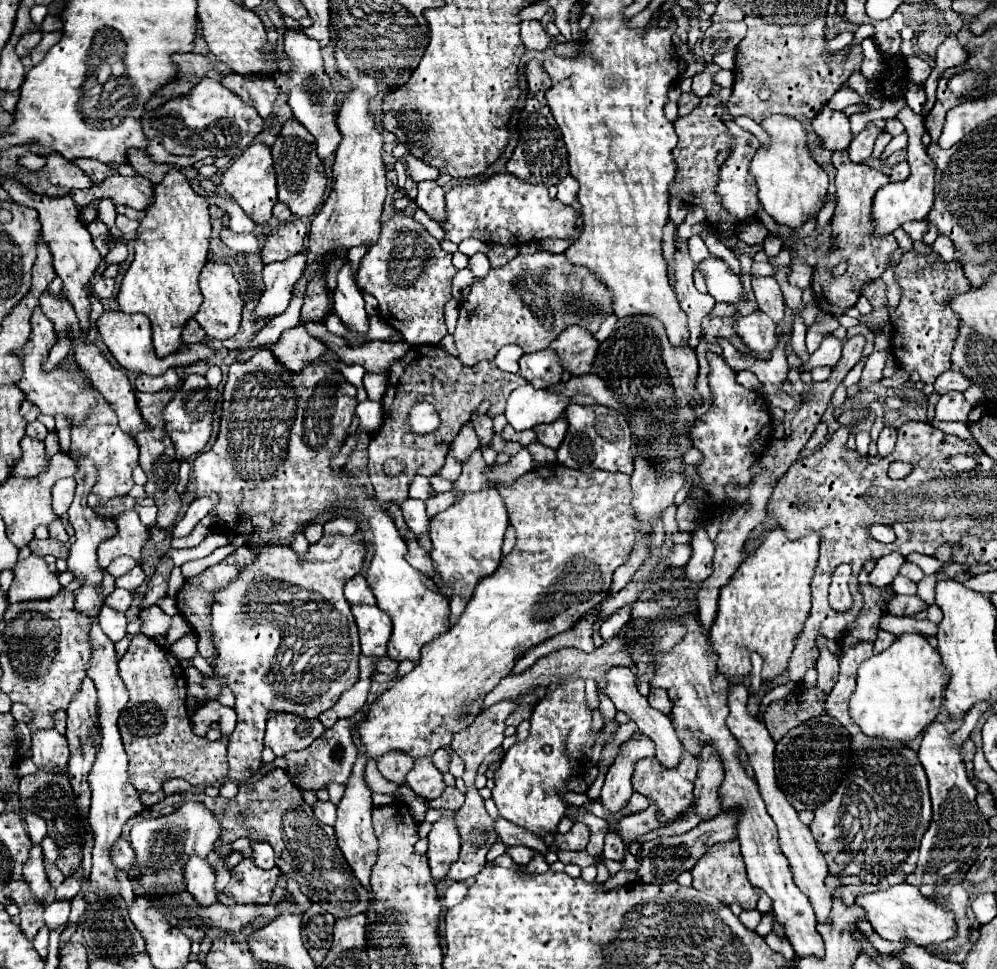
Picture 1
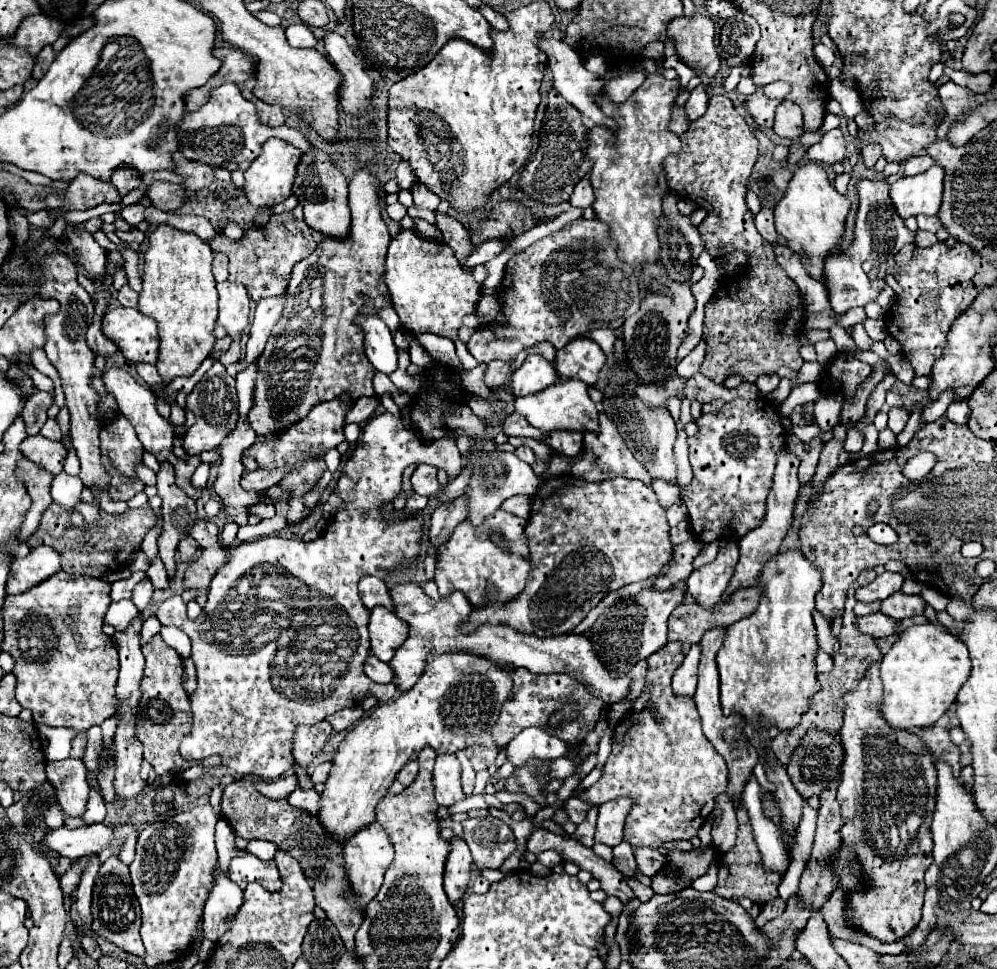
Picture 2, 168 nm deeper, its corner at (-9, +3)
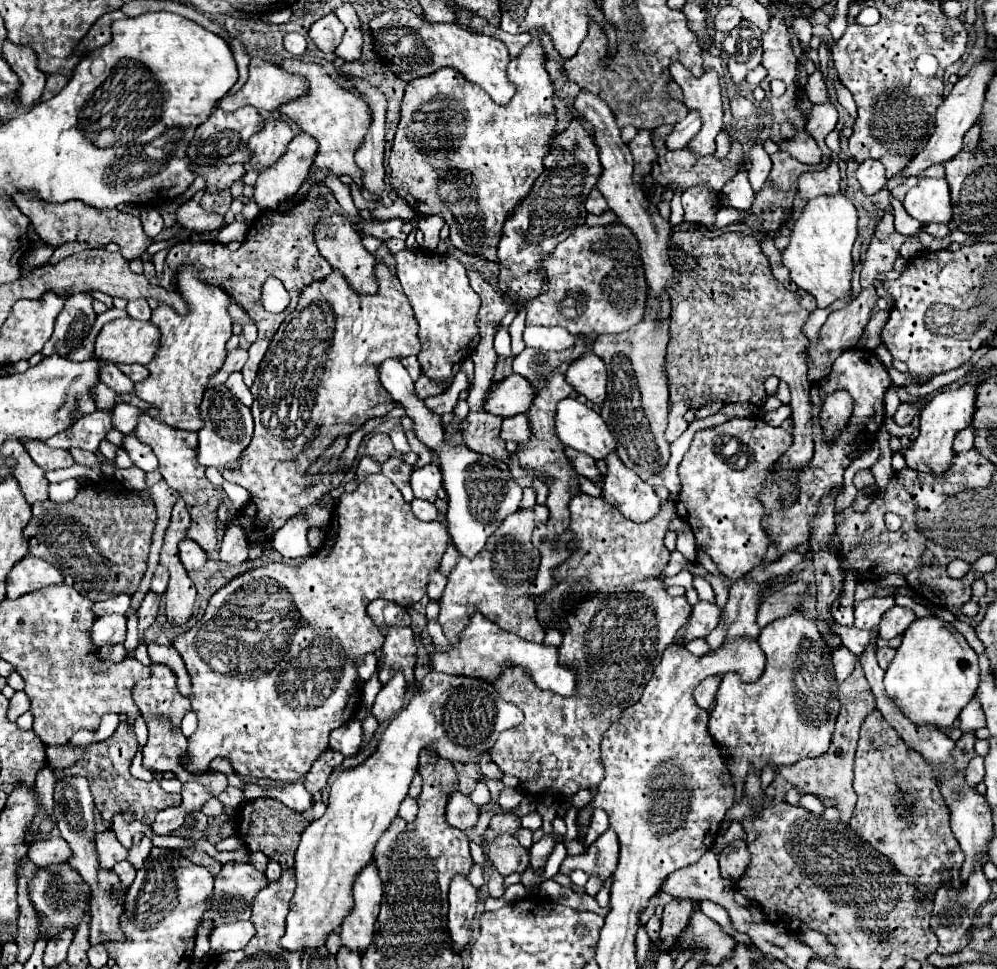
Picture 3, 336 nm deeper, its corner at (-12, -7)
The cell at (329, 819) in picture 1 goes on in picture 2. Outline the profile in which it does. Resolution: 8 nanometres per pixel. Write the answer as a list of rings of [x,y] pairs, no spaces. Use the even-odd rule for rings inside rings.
[[[297,787],[297,789],[289,795],[291,805],[295,805],[295,807],[299,807],[299,809],[307,809],[309,813],[317,813],[317,811],[319,811],[319,799],[321,799],[321,795],[319,795],[315,789],[305,791],[305,789],[301,789],[301,787]]]

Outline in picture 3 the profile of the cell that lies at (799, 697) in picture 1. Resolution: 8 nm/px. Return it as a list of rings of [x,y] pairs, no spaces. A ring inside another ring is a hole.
[[[856,663],[854,673],[840,683],[838,689],[838,699],[842,703],[840,715],[836,719],[836,731],[834,731],[834,739],[832,745],[828,749],[828,753],[820,755],[818,759],[802,759],[790,767],[780,767],[778,773],[788,779],[792,785],[806,785],[806,791],[812,795],[820,795],[820,797],[832,797],[836,799],[836,809],[840,811],[840,821],[848,823],[856,805],[856,793],[852,789],[852,765],[854,765],[854,751],[856,751],[856,743],[858,743],[858,731],[860,725],[864,723],[864,719],[876,711],[876,699],[870,691],[870,685],[866,683],[866,677],[862,675],[860,663]]]

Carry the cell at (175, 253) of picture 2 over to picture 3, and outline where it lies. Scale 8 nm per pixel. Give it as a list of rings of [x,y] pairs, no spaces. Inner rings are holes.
[[[190,267],[178,271],[178,281],[178,293],[186,299],[190,313],[178,315],[164,303],[152,311],[150,321],[160,329],[162,341],[156,357],[146,365],[150,377],[136,383],[136,395],[160,411],[158,421],[174,429],[200,431],[204,421],[200,419],[198,405],[202,403],[208,379],[222,369],[226,361],[226,343],[232,337],[232,319],[228,315],[230,295],[214,285],[198,283]]]

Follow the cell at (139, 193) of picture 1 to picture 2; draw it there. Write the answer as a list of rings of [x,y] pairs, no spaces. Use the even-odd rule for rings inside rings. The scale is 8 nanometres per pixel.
[[[155,181],[147,187],[145,197],[151,201],[153,207],[157,207],[161,211],[175,211],[185,199],[185,189],[175,183]]]

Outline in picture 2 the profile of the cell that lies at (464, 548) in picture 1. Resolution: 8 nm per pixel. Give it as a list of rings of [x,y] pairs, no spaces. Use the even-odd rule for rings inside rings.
[[[497,509],[495,513],[487,515],[479,527],[475,527],[469,519],[463,519],[453,529],[451,537],[439,547],[434,577],[439,593],[445,597],[453,591],[461,591],[471,605],[481,607],[485,603],[485,587],[487,583],[493,583],[503,597],[517,597],[523,591],[531,571],[523,531],[525,525],[527,521],[505,509]]]

